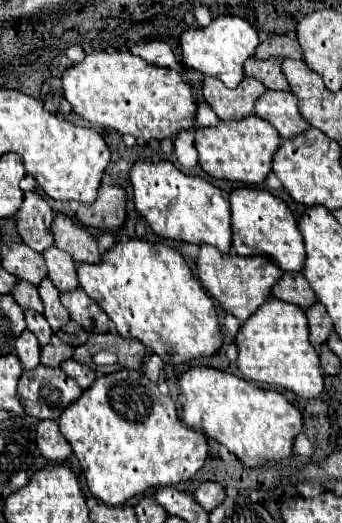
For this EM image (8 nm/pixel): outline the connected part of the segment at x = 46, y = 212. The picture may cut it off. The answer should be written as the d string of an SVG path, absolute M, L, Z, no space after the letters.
M24 192L24 202L16 214L16 226L22 240L36 252L44 252L54 244L50 234L50 224L54 220L54 212L44 196L38 192Z

